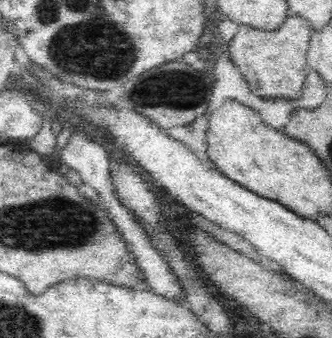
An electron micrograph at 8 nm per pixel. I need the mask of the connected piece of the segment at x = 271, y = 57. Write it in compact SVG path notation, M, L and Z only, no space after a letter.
M288 16L277 30L257 30L257 27L249 28L247 25L239 25L238 28L239 32L228 42L228 51L251 90L265 98L283 97L287 101L299 98L310 73L306 59L313 33L310 22L298 16Z

